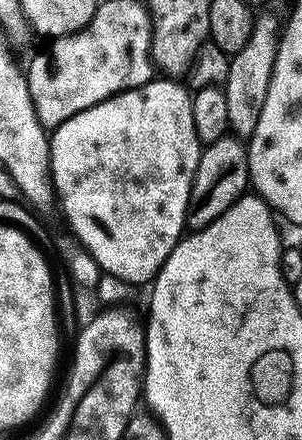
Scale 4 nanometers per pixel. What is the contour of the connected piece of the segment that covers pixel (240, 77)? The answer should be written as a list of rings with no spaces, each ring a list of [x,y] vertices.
[[[256,16],[249,43],[245,43],[245,47],[241,47],[241,51],[231,57],[229,75],[222,90],[225,95],[227,128],[240,139],[250,139],[257,127],[257,119],[261,119],[261,107],[265,107],[265,95],[269,95],[269,83],[277,59],[280,36],[281,21],[275,17]]]

